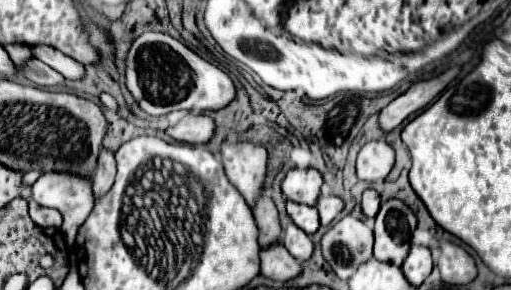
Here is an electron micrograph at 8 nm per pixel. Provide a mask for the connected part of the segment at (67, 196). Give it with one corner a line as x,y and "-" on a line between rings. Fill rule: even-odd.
46,173
30,187
30,195
38,205
54,207
62,213
61,231
67,246
73,247
80,225
94,207
90,183
70,173

